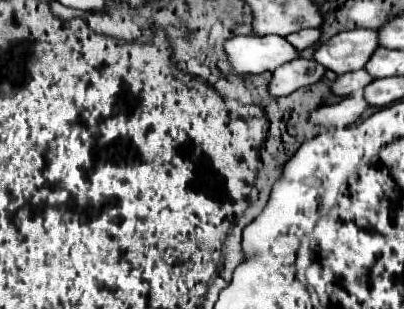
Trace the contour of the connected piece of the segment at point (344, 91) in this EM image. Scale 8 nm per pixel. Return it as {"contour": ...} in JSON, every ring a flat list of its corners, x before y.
{"contour":[[351,71,351,73,343,73,339,75,333,85,331,85,331,93,333,95,339,95,339,97,345,97,345,95,351,95,351,93,357,93,361,91,367,83,371,83,371,77,367,75,367,71]]}

